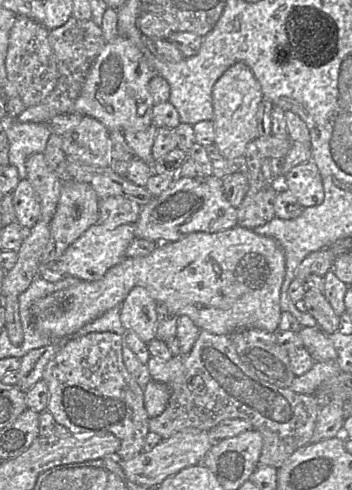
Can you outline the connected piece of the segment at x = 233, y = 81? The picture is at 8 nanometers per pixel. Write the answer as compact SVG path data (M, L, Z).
M237 62L229 67L214 84L212 90L214 144L226 159L233 160L243 157L247 145L259 137L257 116L263 100L258 80L243 62Z

